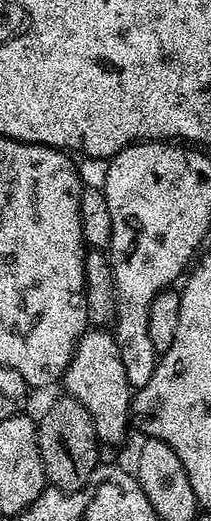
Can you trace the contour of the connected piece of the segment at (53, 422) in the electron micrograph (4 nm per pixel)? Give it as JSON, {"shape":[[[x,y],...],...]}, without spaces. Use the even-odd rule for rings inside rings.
{"shape":[[[62,396],[38,419],[39,451],[48,483],[64,492],[79,490],[91,479],[95,467],[100,465],[101,443],[95,437],[91,413],[76,398]]]}

